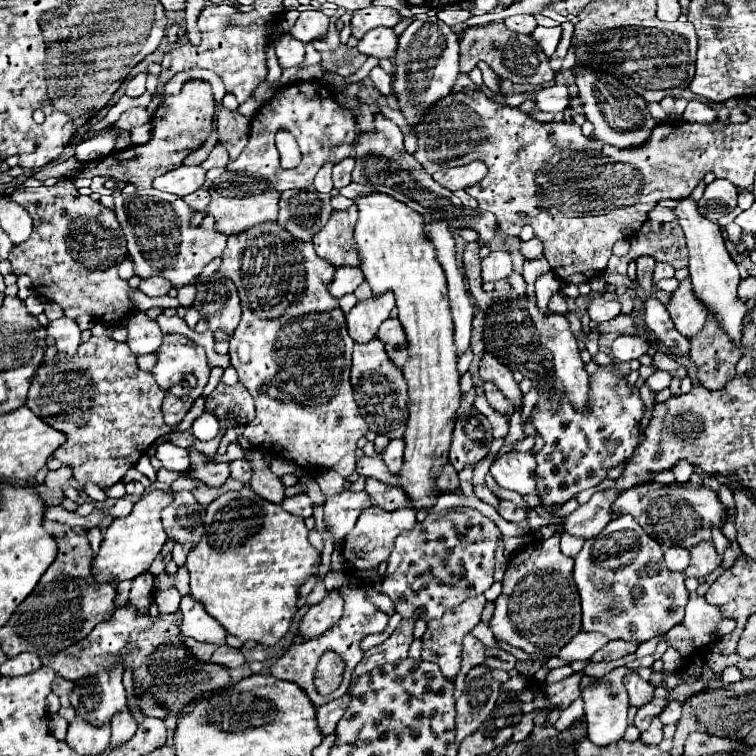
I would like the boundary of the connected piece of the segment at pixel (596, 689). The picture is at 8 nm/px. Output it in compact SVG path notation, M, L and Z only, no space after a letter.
M617 667L605 677L599 677L595 683L587 685L583 689L583 703L585 703L585 723L587 723L587 737L599 745L605 747L613 741L619 741L625 735L627 729L627 711L629 711L629 699L623 685L623 677L629 673L627 667Z

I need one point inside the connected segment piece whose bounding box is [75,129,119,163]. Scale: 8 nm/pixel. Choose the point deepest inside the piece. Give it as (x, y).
(98, 147)

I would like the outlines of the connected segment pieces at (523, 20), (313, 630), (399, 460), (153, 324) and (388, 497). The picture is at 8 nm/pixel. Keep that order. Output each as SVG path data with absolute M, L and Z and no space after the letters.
M523 13L523 15L511 15L511 17L505 19L505 25L507 25L511 31L523 33L523 35L531 35L533 29L537 27L535 17L529 15L529 13Z
M329 591L319 605L309 607L309 611L299 623L299 635L303 635L305 639L323 635L341 619L341 613L343 613L343 599L339 591Z
M393 439L385 451L383 451L383 461L385 465L389 467L389 473L397 475L401 471L401 465L403 465L403 441L401 439Z
M133 313L129 317L127 331L129 331L127 345L131 347L131 351L135 355L155 353L161 345L161 339L163 339L163 333L161 333L157 321L149 319L145 313Z
M373 477L365 479L365 493L369 495L371 503L385 509L385 511L393 511L399 507L411 507L409 497L395 485L385 485Z

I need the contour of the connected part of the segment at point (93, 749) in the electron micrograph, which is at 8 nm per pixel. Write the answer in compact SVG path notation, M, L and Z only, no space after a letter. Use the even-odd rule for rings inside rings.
M75 717L69 723L67 739L69 747L81 755L97 755L109 745L109 723L101 727L93 727L91 723L85 723L85 719Z

